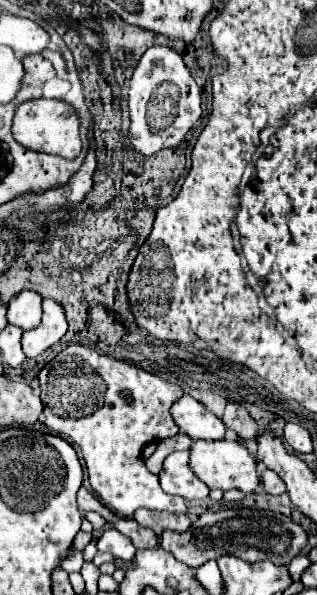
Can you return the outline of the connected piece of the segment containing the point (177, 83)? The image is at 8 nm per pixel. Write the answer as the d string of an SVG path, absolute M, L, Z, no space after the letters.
M154 45L146 49L130 79L128 107L130 107L128 139L138 155L150 157L160 149L176 147L184 139L184 135L194 127L194 123L202 115L202 95L200 87L192 79L178 51L166 45Z

